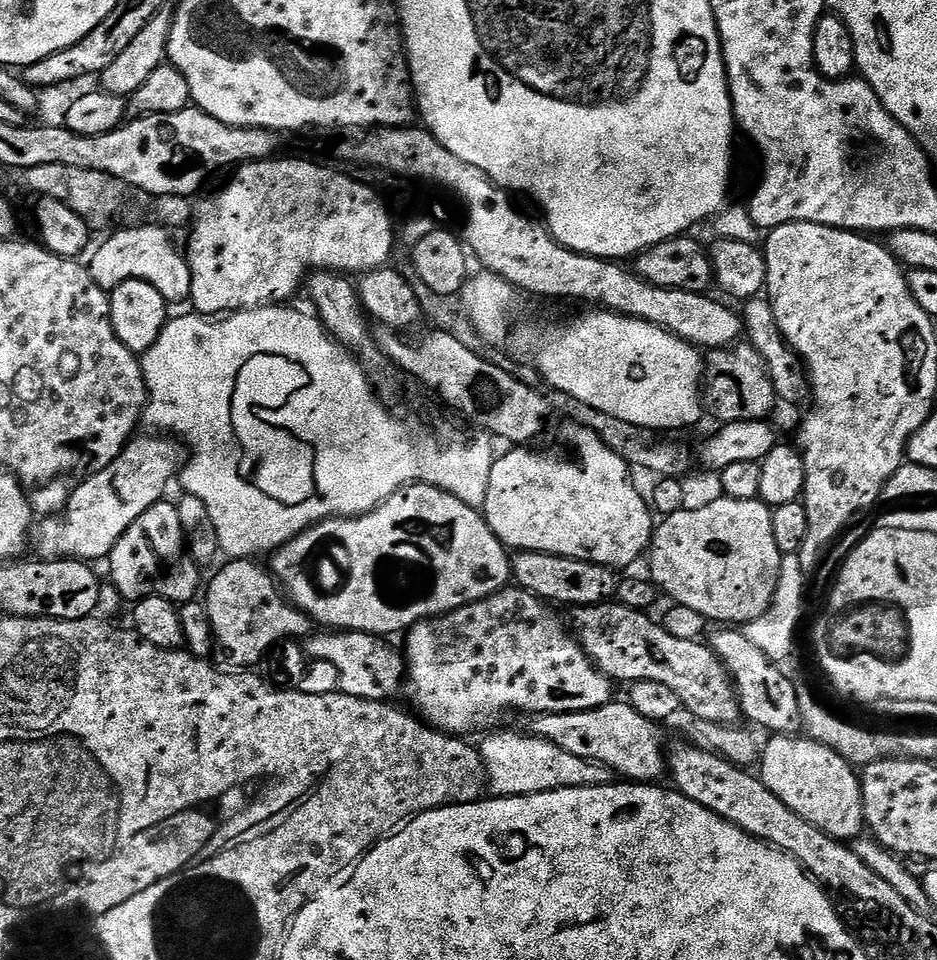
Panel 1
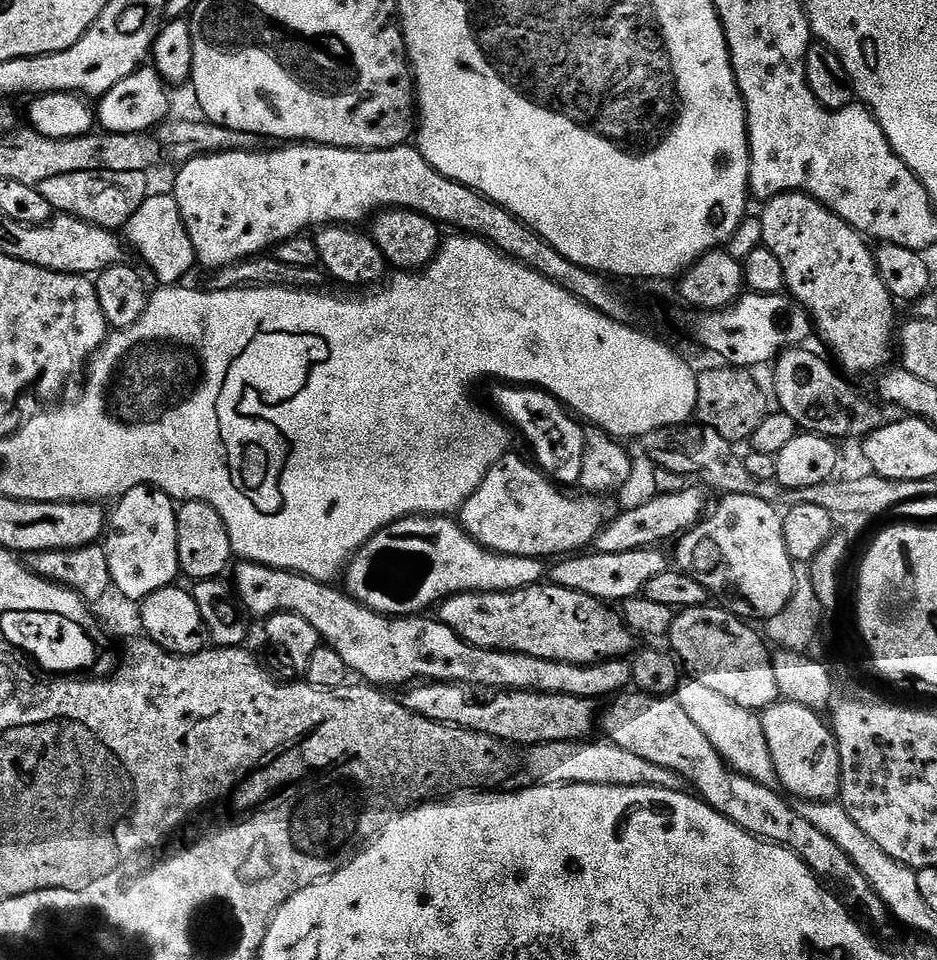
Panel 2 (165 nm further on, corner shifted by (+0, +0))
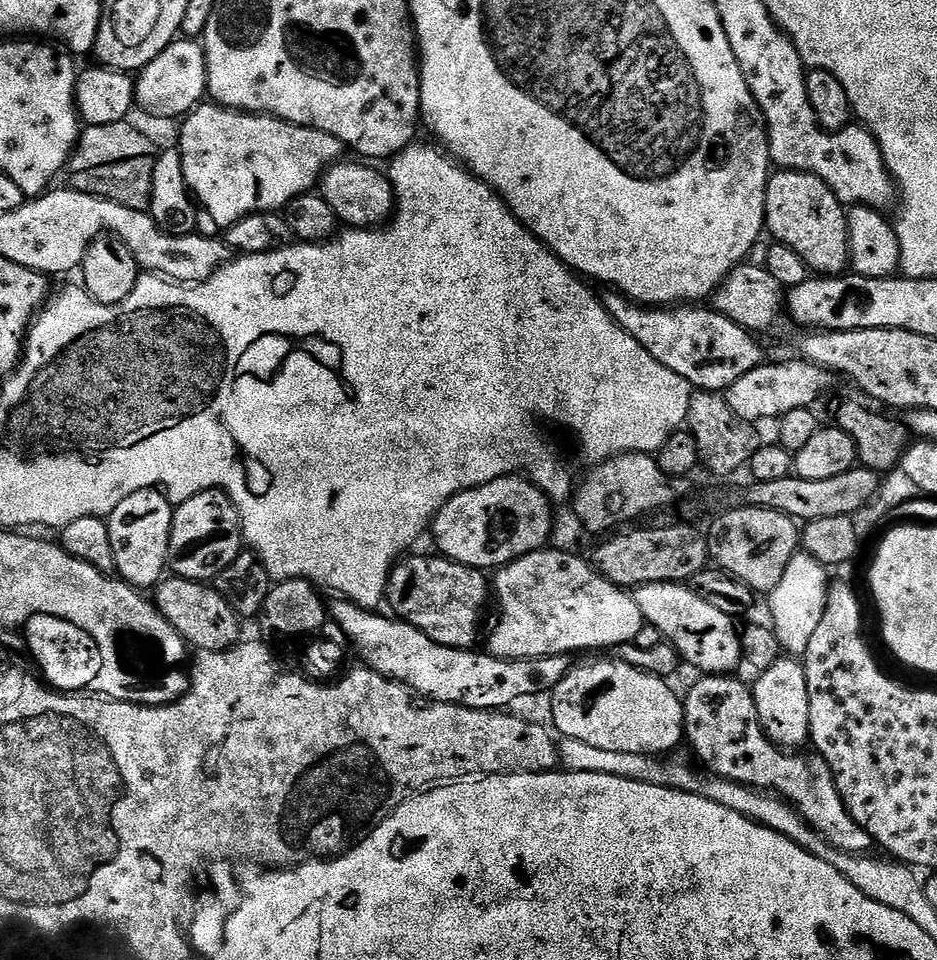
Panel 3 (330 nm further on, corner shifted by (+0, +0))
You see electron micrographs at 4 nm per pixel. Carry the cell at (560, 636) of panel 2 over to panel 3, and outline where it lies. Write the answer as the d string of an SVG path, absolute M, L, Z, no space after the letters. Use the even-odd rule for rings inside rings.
M439 554L433 556L412 556L401 559L388 575L388 590L386 604L391 615L398 620L404 620L412 628L417 628L426 638L451 648L471 649L480 632L480 619L484 616L484 607L490 604L490 580L479 568L471 568L459 564Z

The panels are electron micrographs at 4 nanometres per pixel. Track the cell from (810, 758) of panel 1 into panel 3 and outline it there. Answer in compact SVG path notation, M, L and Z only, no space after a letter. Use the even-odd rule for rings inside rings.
M781 658L775 660L772 665L755 677L756 684L751 685L754 706L758 710L758 718L762 730L772 739L777 748L785 750L800 750L803 744L810 740L810 690L806 686L806 674L803 663L799 659L787 660Z

